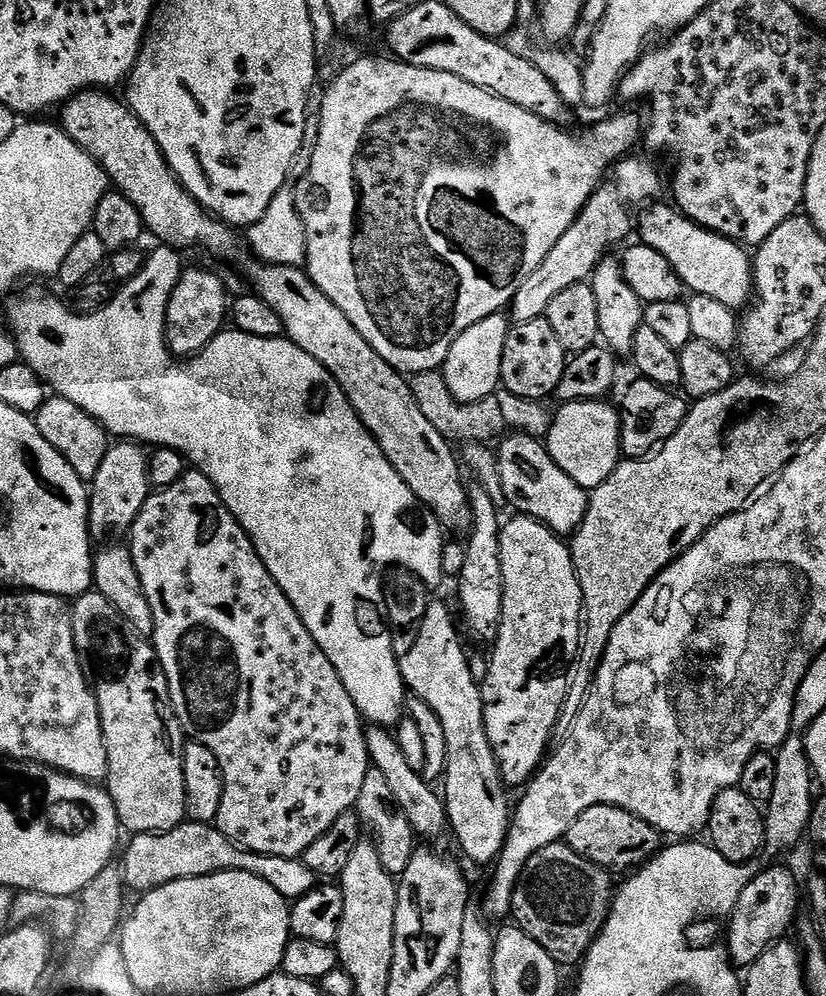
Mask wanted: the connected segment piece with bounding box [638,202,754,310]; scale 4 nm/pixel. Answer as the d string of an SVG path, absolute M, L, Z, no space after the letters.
M664 202L653 203L641 212L644 213L638 216L639 243L658 250L658 254L662 254L662 258L666 258L666 262L674 266L674 274L678 274L689 293L706 298L718 298L722 306L733 310L749 307L754 296L754 260L749 253L748 256L744 253L747 251L741 245L725 236L719 236L711 228L694 223L675 207L667 208Z

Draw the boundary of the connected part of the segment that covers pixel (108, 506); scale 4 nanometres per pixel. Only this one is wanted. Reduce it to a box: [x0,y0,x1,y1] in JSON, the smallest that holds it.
[88,442,150,542]

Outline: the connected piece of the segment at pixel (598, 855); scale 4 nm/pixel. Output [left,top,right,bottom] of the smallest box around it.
[566,804,662,873]

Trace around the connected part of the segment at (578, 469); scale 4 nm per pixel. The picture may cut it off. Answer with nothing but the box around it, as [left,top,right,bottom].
[550,399,622,488]

